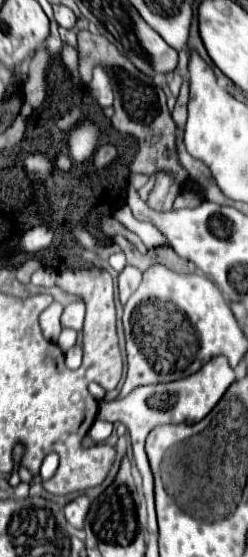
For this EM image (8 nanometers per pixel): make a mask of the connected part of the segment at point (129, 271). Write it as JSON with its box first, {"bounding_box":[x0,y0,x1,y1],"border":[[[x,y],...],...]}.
{"bounding_box":[118,265,142,305],"border":[[[126,265],[126,269],[118,277],[118,293],[120,293],[120,303],[126,305],[126,299],[138,289],[138,283],[142,281],[142,271],[138,271],[132,265]]]}

